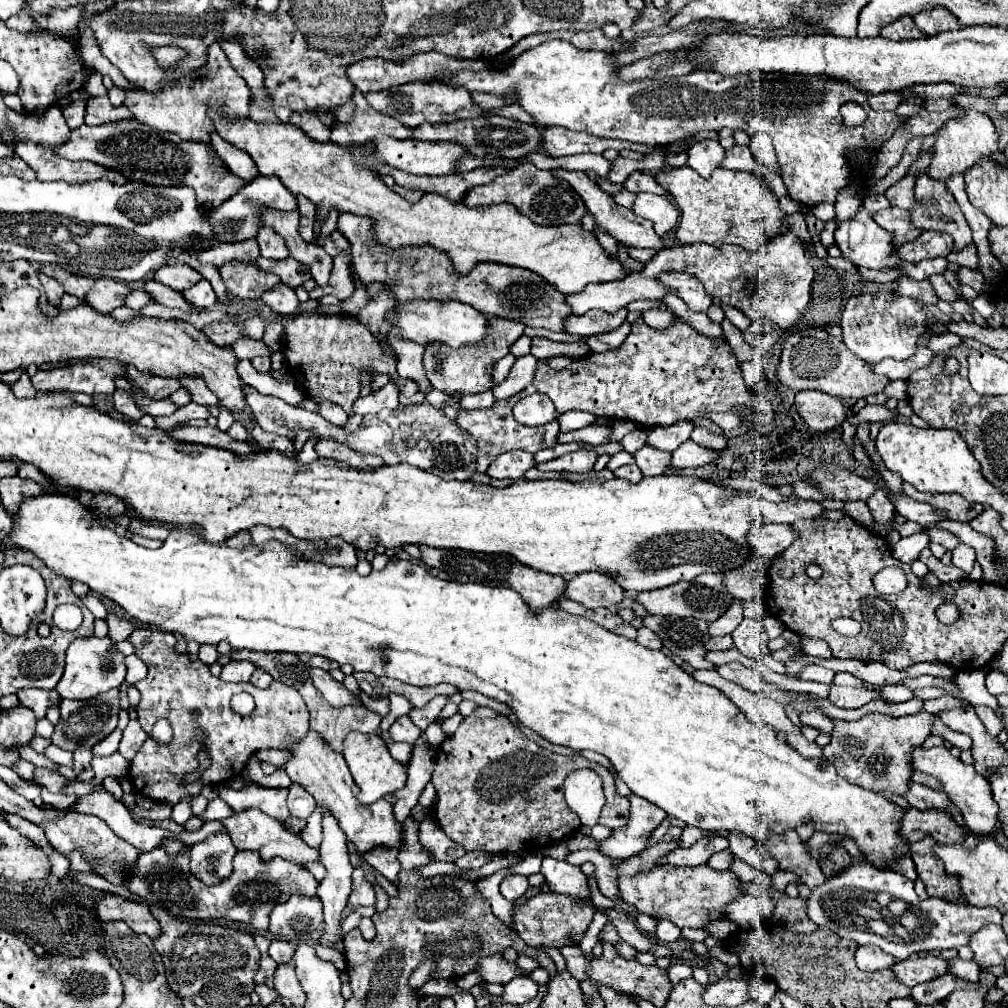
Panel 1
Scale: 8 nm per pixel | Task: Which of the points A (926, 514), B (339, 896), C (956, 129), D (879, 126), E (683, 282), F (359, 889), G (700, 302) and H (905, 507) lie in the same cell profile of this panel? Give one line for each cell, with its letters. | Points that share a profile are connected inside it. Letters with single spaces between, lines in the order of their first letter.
A H
B
C
D
E G
F

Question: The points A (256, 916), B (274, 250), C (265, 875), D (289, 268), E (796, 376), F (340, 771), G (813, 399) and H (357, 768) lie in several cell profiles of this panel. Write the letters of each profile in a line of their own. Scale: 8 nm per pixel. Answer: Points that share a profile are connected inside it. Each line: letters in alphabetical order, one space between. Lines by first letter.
A C
B
D
E
F
G
H

